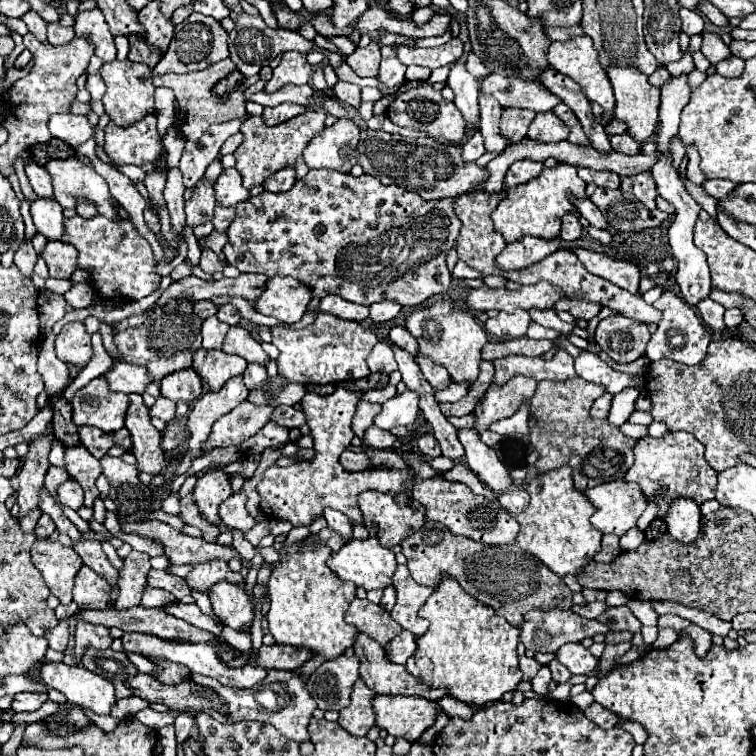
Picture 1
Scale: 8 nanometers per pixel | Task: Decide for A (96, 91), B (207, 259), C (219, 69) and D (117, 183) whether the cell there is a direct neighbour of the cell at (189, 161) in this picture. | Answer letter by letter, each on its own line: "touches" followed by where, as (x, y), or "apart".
A: apart
B: apart
C: touches (215, 123)
D: apart

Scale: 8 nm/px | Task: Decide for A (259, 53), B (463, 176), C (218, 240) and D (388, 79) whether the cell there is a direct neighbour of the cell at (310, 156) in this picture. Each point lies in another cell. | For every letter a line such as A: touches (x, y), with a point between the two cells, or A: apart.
A: apart
B: touches (357, 147)
C: apart
D: apart

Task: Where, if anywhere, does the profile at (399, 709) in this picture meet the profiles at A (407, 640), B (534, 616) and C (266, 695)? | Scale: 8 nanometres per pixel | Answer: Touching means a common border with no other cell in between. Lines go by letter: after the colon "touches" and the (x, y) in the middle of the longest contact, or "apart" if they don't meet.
A: apart
B: apart
C: apart

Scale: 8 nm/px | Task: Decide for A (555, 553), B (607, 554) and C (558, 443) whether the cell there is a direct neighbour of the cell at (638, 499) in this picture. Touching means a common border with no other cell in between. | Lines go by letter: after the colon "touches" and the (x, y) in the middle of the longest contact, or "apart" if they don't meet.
A: touches (593, 513)
B: touches (611, 533)
C: touches (603, 482)

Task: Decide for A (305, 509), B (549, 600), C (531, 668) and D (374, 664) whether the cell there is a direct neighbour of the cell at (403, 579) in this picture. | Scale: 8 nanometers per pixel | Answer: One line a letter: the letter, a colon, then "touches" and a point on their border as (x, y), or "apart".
A: apart
B: touches (416, 580)
C: apart
D: apart

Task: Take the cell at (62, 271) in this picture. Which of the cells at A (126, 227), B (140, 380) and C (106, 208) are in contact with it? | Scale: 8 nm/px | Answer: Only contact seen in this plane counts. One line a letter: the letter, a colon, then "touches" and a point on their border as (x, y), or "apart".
A: touches (74, 247)
B: apart
C: apart

